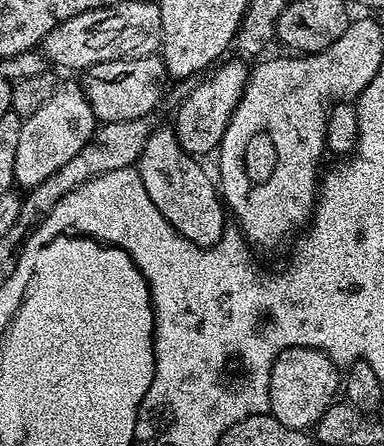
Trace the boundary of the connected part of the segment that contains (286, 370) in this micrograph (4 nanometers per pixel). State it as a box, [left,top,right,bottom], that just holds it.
[268,347,340,430]

